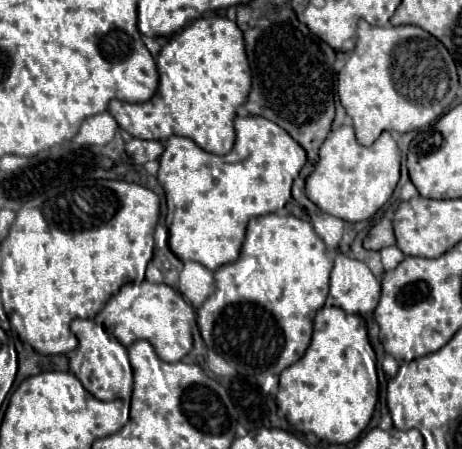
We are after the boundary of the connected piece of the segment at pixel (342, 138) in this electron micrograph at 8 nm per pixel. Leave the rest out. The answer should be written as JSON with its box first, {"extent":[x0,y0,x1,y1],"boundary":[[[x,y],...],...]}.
{"extent":[306,125,400,221],"boundary":[[[342,125],[328,135],[320,147],[320,159],[306,179],[306,195],[324,213],[344,221],[364,221],[372,217],[394,193],[400,179],[400,151],[390,133],[382,133],[370,147],[362,147],[350,125]]]}

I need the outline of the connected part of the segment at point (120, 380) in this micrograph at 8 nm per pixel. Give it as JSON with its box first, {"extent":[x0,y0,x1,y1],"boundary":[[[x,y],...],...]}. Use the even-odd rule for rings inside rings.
{"extent":[69,319,133,404],"boundary":[[[74,319],[70,325],[72,333],[78,337],[78,347],[69,360],[69,370],[80,379],[86,391],[90,391],[100,401],[121,399],[124,404],[130,404],[133,390],[133,370],[128,357],[128,347],[108,333],[94,319]]]}

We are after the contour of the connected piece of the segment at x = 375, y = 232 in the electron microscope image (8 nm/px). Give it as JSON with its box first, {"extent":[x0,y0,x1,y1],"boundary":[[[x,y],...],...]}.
{"extent":[364,217,396,251],"boundary":[[[384,217],[380,223],[376,223],[376,225],[370,229],[370,233],[368,233],[366,239],[364,239],[364,247],[366,247],[366,249],[380,251],[380,249],[390,247],[390,245],[396,245],[394,227],[392,227],[392,221]]]}

